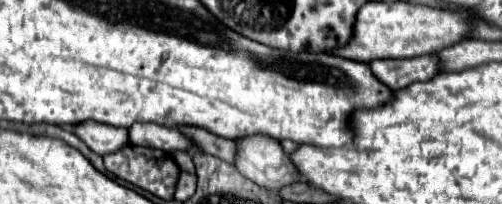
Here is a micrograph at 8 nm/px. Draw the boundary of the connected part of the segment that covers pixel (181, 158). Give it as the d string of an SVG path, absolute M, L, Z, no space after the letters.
M177 152L177 154L173 154L173 158L175 158L175 162L179 164L181 170L185 170L185 172L189 172L189 174L195 174L193 160L191 160L191 156L189 156L187 152Z

